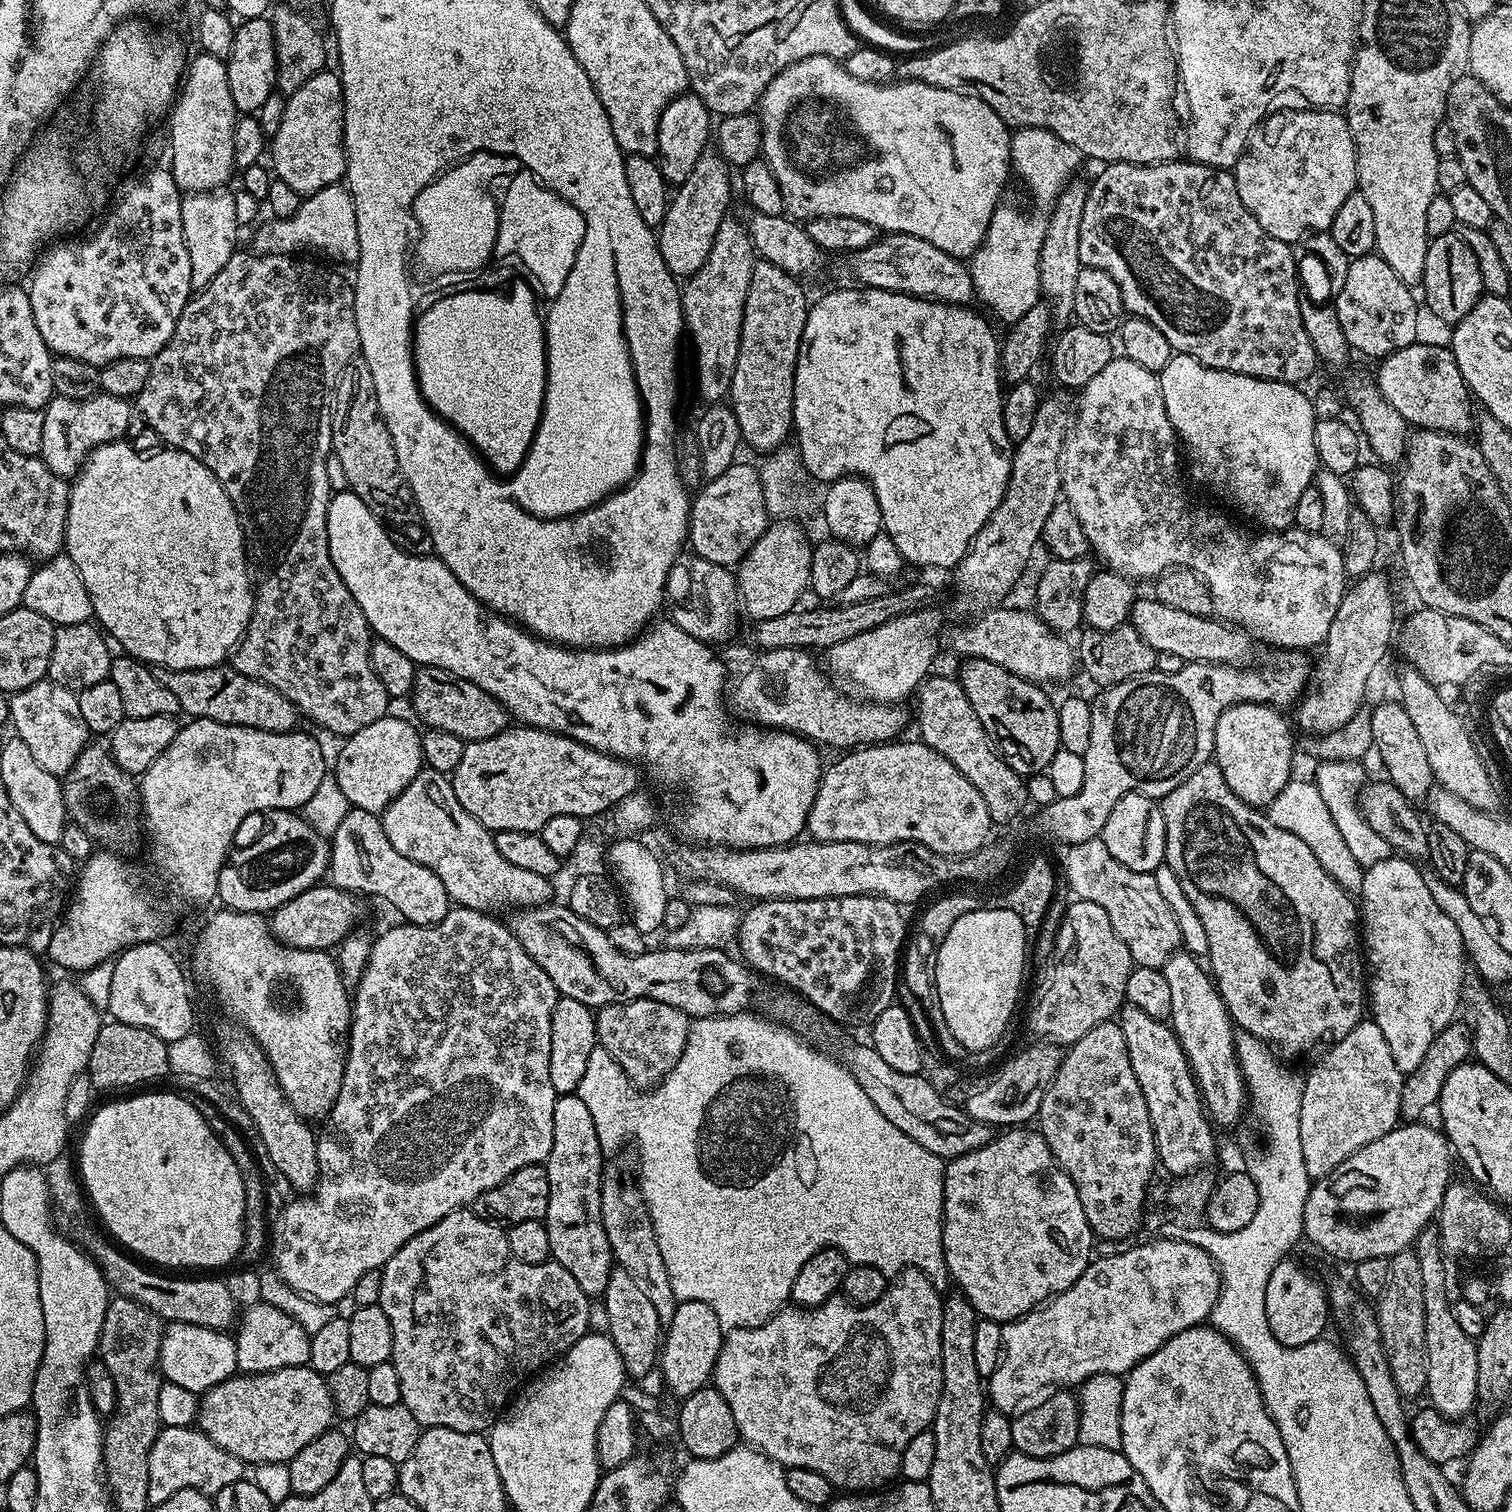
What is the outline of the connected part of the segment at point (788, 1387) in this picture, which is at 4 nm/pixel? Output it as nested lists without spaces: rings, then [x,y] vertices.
[[[905,1268],[889,1283],[882,1298],[872,1304],[854,1304],[847,1298],[833,1298],[817,1308],[785,1306],[761,1328],[731,1329],[725,1335],[718,1362],[712,1371],[711,1383],[720,1391],[722,1398],[726,1398],[730,1410],[734,1410],[734,1422],[738,1422],[740,1440],[745,1445],[760,1449],[771,1460],[783,1464],[785,1469],[818,1470],[818,1474],[829,1480],[833,1489],[843,1490],[848,1494],[867,1494],[891,1485],[900,1476],[902,1450],[906,1450],[906,1442],[931,1429],[938,1410],[938,1398],[942,1394],[943,1313],[944,1300],[937,1288],[928,1281],[928,1276],[917,1268]]]

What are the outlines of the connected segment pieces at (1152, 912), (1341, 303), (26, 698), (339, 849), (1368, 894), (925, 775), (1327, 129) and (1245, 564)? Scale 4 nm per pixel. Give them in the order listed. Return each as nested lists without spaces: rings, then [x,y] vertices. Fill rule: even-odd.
[[[1103,839],[1087,840],[1071,845],[1064,856],[1064,872],[1068,875],[1068,884],[1072,887],[1072,896],[1081,900],[1089,900],[1102,910],[1106,910],[1106,918],[1110,918],[1110,924],[1130,950],[1133,961],[1141,968],[1163,969],[1164,964],[1173,952],[1181,947],[1182,937],[1180,923],[1174,918],[1166,898],[1162,898],[1162,890],[1157,877],[1151,872],[1139,872],[1130,870],[1130,866],[1124,866],[1110,850],[1106,850]]]
[[[1369,254],[1355,257],[1346,270],[1342,290],[1334,296],[1338,322],[1342,322],[1349,349],[1356,351],[1357,348],[1368,356],[1383,358],[1417,343],[1416,300],[1412,292],[1413,289],[1404,284],[1380,256]]]
[[[42,679],[26,690],[9,697],[9,721],[14,726],[17,739],[25,742],[41,767],[58,777],[63,777],[77,761],[78,754],[90,742],[90,733],[79,711],[77,695],[50,679]]]
[[[349,807],[346,818],[338,825],[330,837],[332,857],[328,863],[331,883],[347,892],[355,892],[361,897],[377,896],[392,908],[401,912],[409,924],[430,926],[442,922],[450,910],[450,901],[442,878],[426,866],[398,854],[390,838],[386,838],[384,821],[375,812]]]
[[[1391,854],[1386,859],[1364,868],[1364,877],[1362,878],[1361,888],[1358,891],[1358,911],[1360,914],[1360,923],[1362,925],[1362,948],[1366,953],[1366,968],[1370,975],[1366,980],[1366,996],[1370,1001],[1370,1016],[1376,1021],[1378,1030],[1382,1030],[1382,1035],[1386,1038],[1386,1046],[1390,1046],[1390,1054],[1394,1054],[1394,1066],[1402,1073],[1413,1072],[1422,1066],[1422,1058],[1426,1058],[1426,1050],[1430,1050],[1430,1042],[1442,1034],[1446,1025],[1453,1023],[1457,1019],[1456,1011],[1461,1011],[1462,997],[1464,995],[1464,977],[1466,969],[1466,951],[1462,934],[1459,933],[1458,927],[1438,908],[1438,903],[1434,902],[1429,881],[1424,881],[1424,876],[1419,872],[1417,865],[1413,861],[1399,855]]]
[[[919,738],[913,740],[897,739],[895,742],[885,742],[883,744],[869,744],[861,746],[855,750],[848,750],[843,753],[841,760],[836,760],[832,765],[823,769],[820,778],[820,789],[814,798],[814,806],[810,806],[810,814],[808,815],[808,823],[806,832],[813,841],[825,844],[826,842],[862,842],[863,844],[921,844],[930,850],[934,850],[939,856],[947,856],[949,858],[959,858],[962,856],[971,856],[973,852],[981,851],[989,843],[988,835],[992,832],[992,820],[994,821],[994,812],[990,807],[990,802],[980,793],[974,781],[966,774],[962,774],[962,770],[958,770],[958,766],[953,764],[947,756],[943,756],[938,750],[925,744]]]
[[[1300,106],[1297,112],[1276,112],[1273,116],[1265,115],[1252,132],[1250,143],[1244,149],[1244,153],[1241,154],[1240,160],[1236,164],[1234,175],[1238,186],[1238,198],[1242,198],[1242,206],[1246,206],[1246,210],[1250,210],[1250,214],[1254,214],[1254,218],[1258,218],[1258,226],[1262,226],[1262,230],[1266,230],[1266,234],[1270,234],[1287,244],[1295,245],[1297,243],[1296,239],[1300,235],[1303,237],[1305,234],[1313,232],[1329,231],[1334,222],[1334,214],[1338,214],[1342,202],[1346,202],[1346,198],[1350,198],[1353,192],[1357,191],[1356,147],[1354,146],[1354,138],[1350,134],[1347,115],[1341,114],[1336,110],[1325,110],[1311,106]]]
[[[1113,358],[1099,374],[1094,374],[1094,378],[1086,382],[1086,386],[1079,393],[1072,430],[1068,433],[1068,441],[1064,444],[1060,482],[1063,499],[1074,510],[1074,514],[1078,514],[1078,522],[1082,522],[1082,530],[1086,530],[1091,551],[1097,552],[1108,563],[1105,565],[1111,571],[1119,572],[1120,575],[1129,578],[1137,578],[1136,576],[1155,578],[1170,568],[1188,568],[1191,572],[1197,572],[1208,584],[1214,612],[1219,619],[1243,628],[1253,637],[1261,636],[1272,644],[1280,644],[1276,646],[1284,650],[1309,650],[1308,648],[1314,647],[1315,644],[1316,647],[1323,645],[1324,639],[1330,634],[1331,622],[1338,614],[1339,604],[1346,591],[1343,551],[1334,541],[1327,540],[1320,532],[1307,532],[1306,535],[1300,536],[1298,527],[1296,527],[1296,540],[1259,540],[1251,531],[1248,531],[1245,536],[1240,536],[1241,525],[1237,521],[1232,521],[1226,513],[1219,512],[1216,508],[1192,508],[1191,502],[1186,497],[1176,493],[1176,479],[1180,476],[1180,456],[1176,453],[1176,448],[1178,449],[1178,437],[1166,414],[1166,402],[1162,400],[1160,377],[1157,373],[1146,370],[1146,366],[1138,366],[1138,362],[1133,360]]]

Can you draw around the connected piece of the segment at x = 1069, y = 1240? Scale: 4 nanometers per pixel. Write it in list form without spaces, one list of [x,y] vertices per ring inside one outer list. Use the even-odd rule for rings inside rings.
[[[1013,1126],[999,1134],[993,1135],[992,1141],[978,1150],[974,1150],[965,1156],[954,1156],[944,1165],[944,1261],[948,1267],[948,1275],[957,1284],[959,1291],[972,1304],[972,1309],[977,1317],[985,1320],[998,1320],[1007,1322],[1017,1320],[1025,1316],[1033,1308],[1039,1308],[1053,1296],[1060,1295],[1087,1270],[1090,1261],[1093,1259],[1092,1240],[1094,1233],[1092,1227],[1086,1222],[1086,1210],[1082,1210],[1082,1201],[1078,1199],[1078,1190],[1074,1182],[1054,1158],[1050,1146],[1044,1135],[1039,1130],[1030,1130],[1028,1126]]]

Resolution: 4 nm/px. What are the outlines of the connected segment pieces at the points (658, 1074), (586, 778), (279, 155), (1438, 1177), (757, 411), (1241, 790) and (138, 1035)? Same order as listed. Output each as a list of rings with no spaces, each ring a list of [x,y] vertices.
[[[627,1000],[621,1004],[607,1004],[595,1013],[595,1018],[599,1047],[605,1048],[614,1062],[622,1066],[637,1089],[648,1090],[659,1084],[678,1058],[682,1058],[690,1017],[674,1006],[653,1000]]]
[[[509,726],[503,732],[494,734],[494,738],[467,741],[462,762],[458,762],[458,766],[450,774],[450,779],[458,802],[462,802],[462,810],[478,818],[484,828],[495,834],[502,830],[539,833],[540,828],[546,826],[550,818],[558,818],[558,814],[581,818],[603,817],[611,812],[614,805],[641,787],[639,775],[641,776],[641,773],[637,765],[594,750],[582,742],[571,740],[568,736],[547,732],[545,728]]]
[[[325,70],[284,101],[282,126],[270,138],[271,171],[302,198],[331,184],[341,183],[348,171],[344,157],[344,91],[339,75]]]
[[[1401,1123],[1399,1126],[1390,1129],[1386,1134],[1382,1134],[1382,1138],[1378,1138],[1374,1142],[1370,1142],[1366,1146],[1359,1148],[1350,1158],[1346,1158],[1346,1162],[1342,1162],[1342,1166],[1334,1169],[1329,1176],[1323,1176],[1321,1180],[1315,1181],[1308,1192],[1306,1210],[1304,1211],[1304,1230],[1307,1239],[1312,1239],[1320,1248],[1329,1247],[1328,1252],[1330,1255],[1337,1256],[1340,1260],[1349,1260],[1349,1262],[1365,1260],[1366,1258],[1382,1258],[1383,1256],[1390,1258],[1394,1254],[1411,1249],[1415,1245],[1420,1231],[1433,1223],[1434,1217],[1439,1213],[1442,1198],[1446,1194],[1449,1184],[1453,1183],[1454,1180],[1454,1176],[1452,1176],[1454,1153],[1449,1145],[1447,1136],[1444,1135],[1439,1127],[1431,1128],[1430,1125],[1424,1123]]]
[[[757,259],[752,268],[750,290],[746,294],[746,310],[742,322],[742,338],[738,346],[738,366],[734,366],[734,378],[730,393],[730,407],[738,418],[740,439],[756,452],[771,454],[785,447],[784,439],[794,432],[792,403],[794,402],[794,374],[796,359],[802,342],[802,330],[806,326],[810,299],[797,277],[780,269],[772,261]]]
[[[1235,704],[1218,720],[1214,762],[1226,778],[1226,786],[1242,798],[1242,802],[1263,809],[1293,779],[1293,725],[1283,711],[1270,704]]]
[[[117,1020],[101,1023],[98,1038],[90,1050],[86,1075],[98,1090],[104,1088],[132,1088],[135,1084],[148,1084],[169,1075],[168,1045],[158,1034],[142,1026],[130,1026]]]

